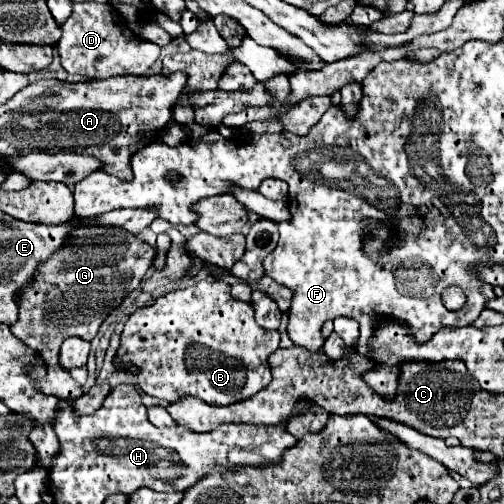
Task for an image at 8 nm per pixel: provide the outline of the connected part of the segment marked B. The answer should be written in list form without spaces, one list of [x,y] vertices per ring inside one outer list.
[[[198,281],[188,285],[186,289],[166,293],[158,297],[152,305],[136,309],[124,325],[120,349],[116,355],[116,365],[120,373],[132,375],[126,369],[126,363],[132,361],[140,367],[136,375],[138,387],[164,401],[174,403],[184,397],[198,397],[208,405],[232,405],[256,395],[260,389],[268,385],[270,363],[268,355],[278,349],[280,333],[262,329],[254,321],[254,309],[250,303],[242,303],[230,297],[230,285],[224,281]]]

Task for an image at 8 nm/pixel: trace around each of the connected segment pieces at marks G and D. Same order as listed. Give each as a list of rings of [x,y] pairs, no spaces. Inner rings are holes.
[[[146,243],[87,245],[87,249],[60,249],[36,269],[32,283],[16,293],[18,321],[10,325],[10,331],[44,359],[46,377],[36,381],[36,389],[40,393],[54,395],[58,399],[78,399],[82,395],[82,387],[70,377],[70,373],[56,373],[56,353],[60,343],[68,337],[92,341],[108,313],[140,285],[144,277],[140,271],[144,269],[144,263],[140,265],[140,258],[153,264],[158,254],[157,248]]]
[[[74,3],[74,11],[60,27],[62,39],[56,43],[62,67],[88,79],[108,79],[112,75],[144,75],[160,56],[160,47],[132,33],[110,3]]]

